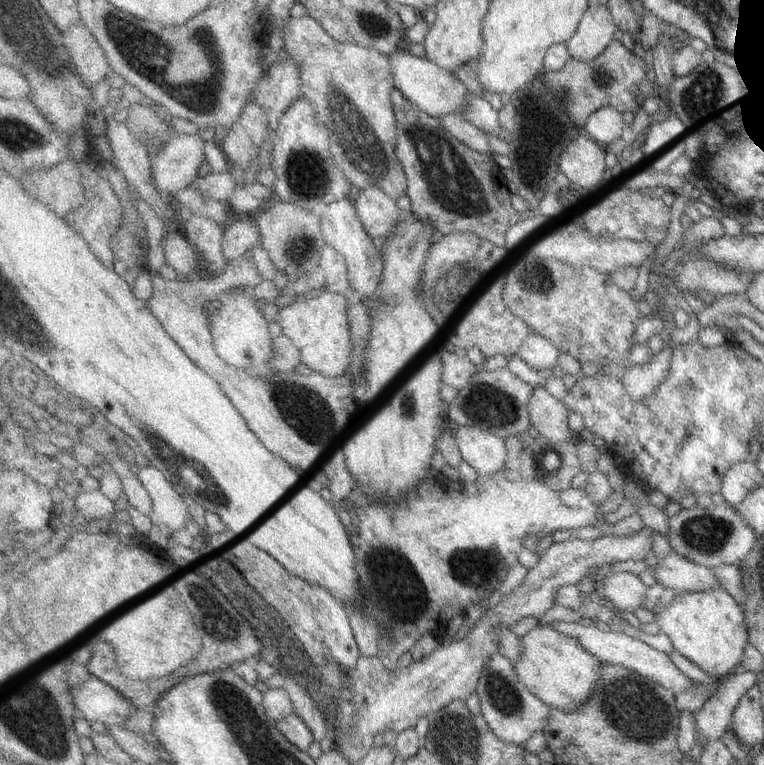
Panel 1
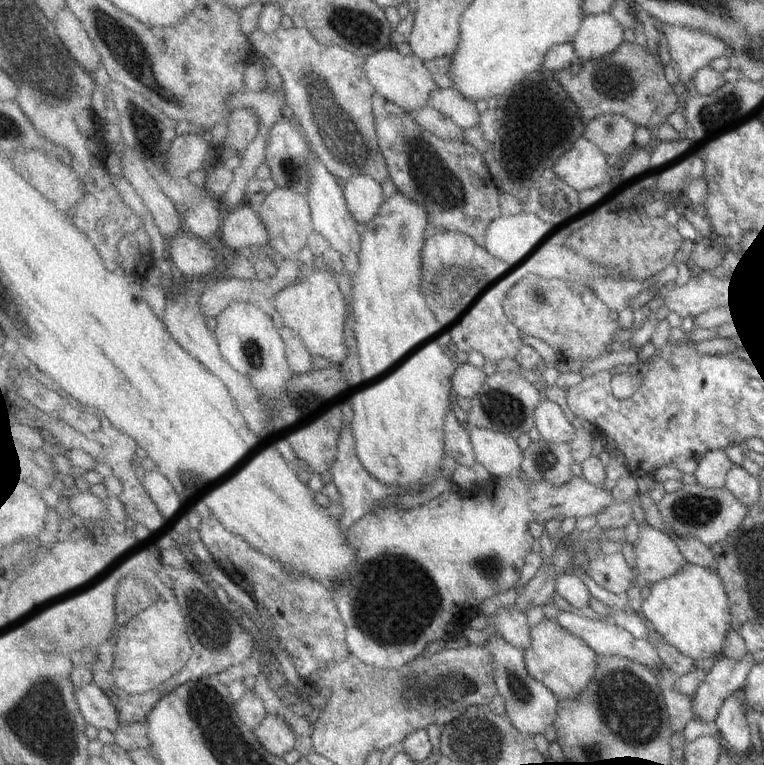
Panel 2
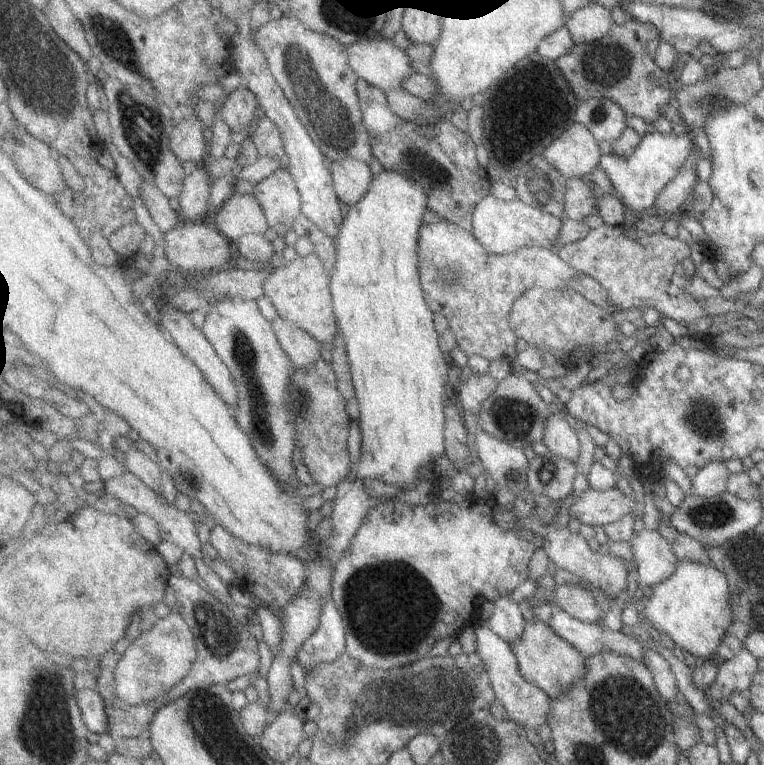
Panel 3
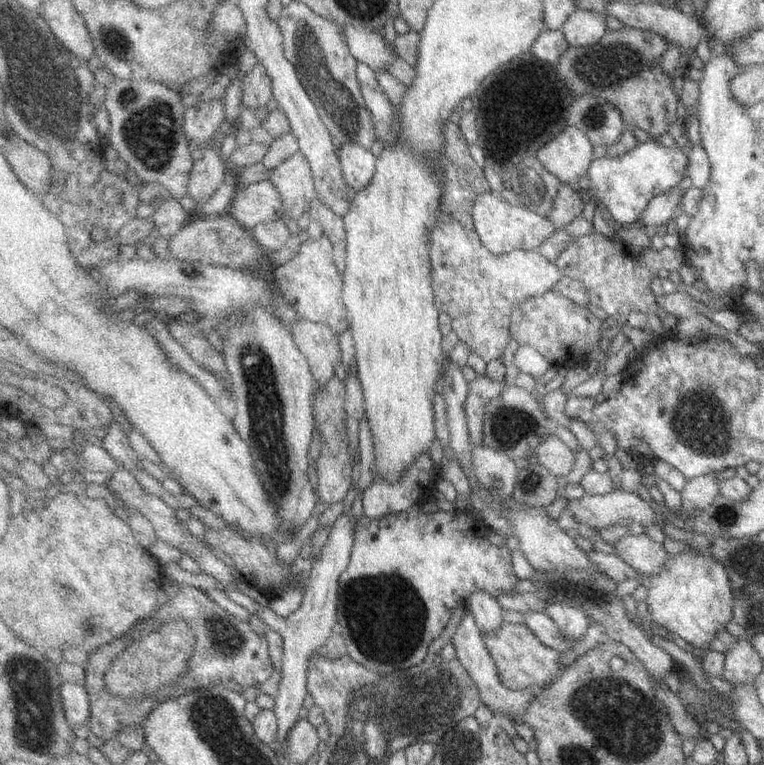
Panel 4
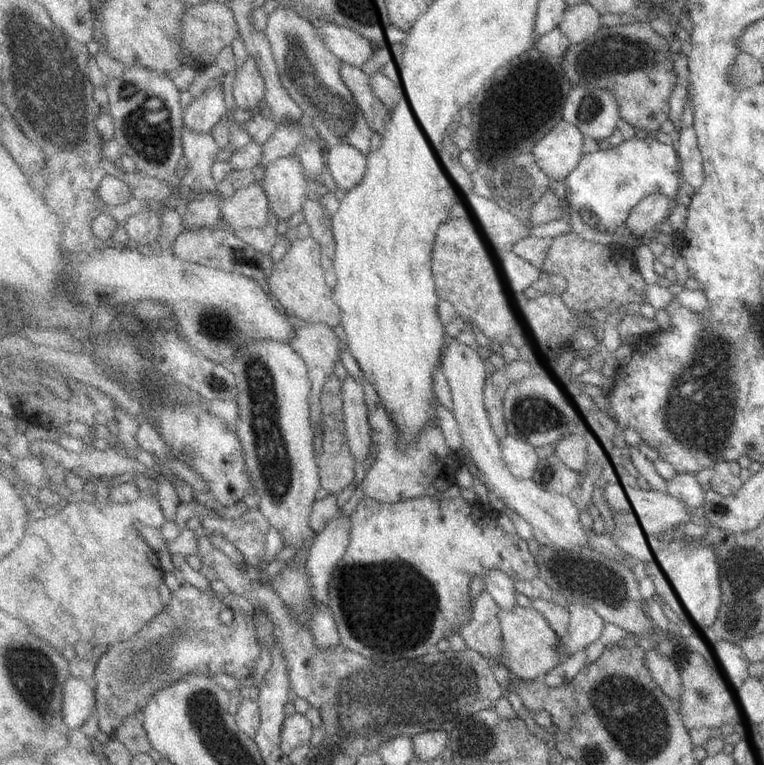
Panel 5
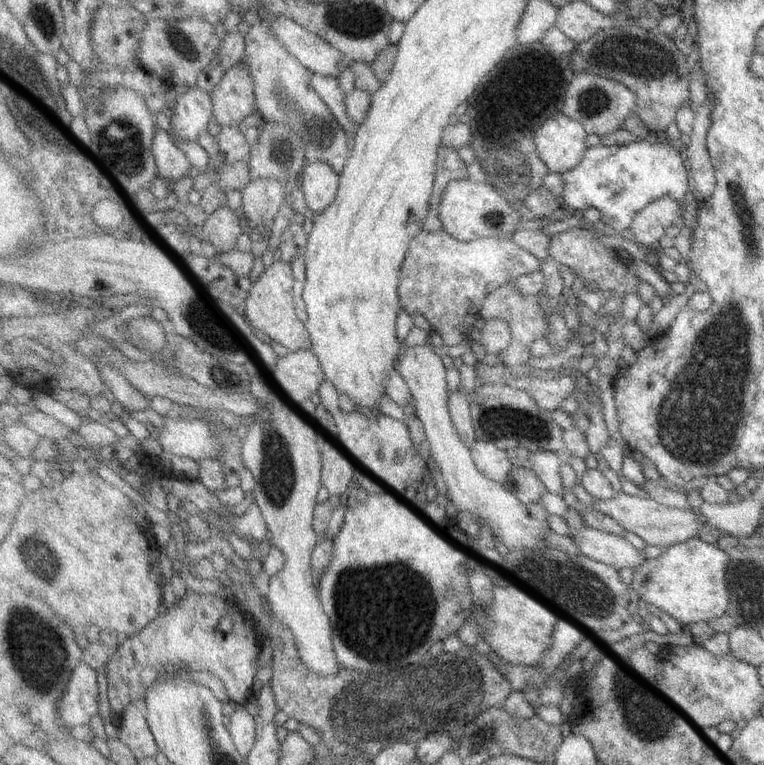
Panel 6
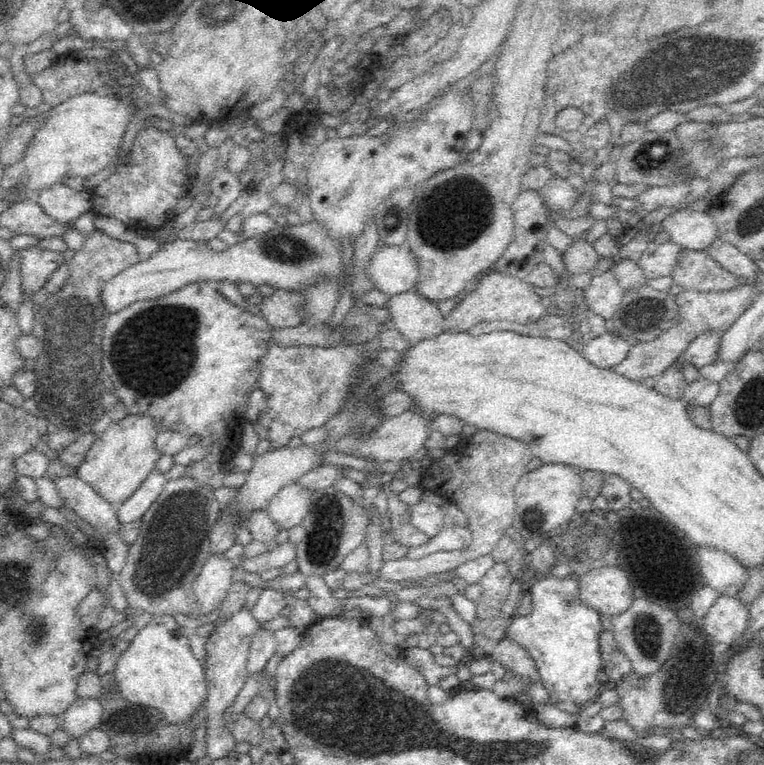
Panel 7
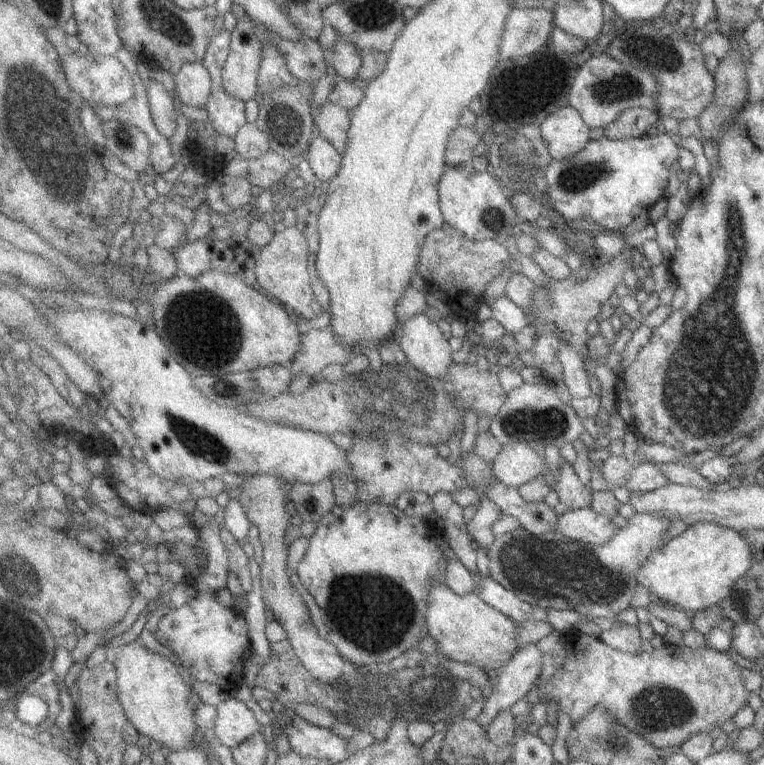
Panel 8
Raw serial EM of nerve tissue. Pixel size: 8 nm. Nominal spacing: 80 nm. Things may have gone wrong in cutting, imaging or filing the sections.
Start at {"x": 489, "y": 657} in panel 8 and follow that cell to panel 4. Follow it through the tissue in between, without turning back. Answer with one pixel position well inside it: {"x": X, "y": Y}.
{"x": 524, "y": 662}

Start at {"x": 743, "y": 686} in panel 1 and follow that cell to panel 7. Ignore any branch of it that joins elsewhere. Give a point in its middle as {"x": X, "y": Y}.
{"x": 85, "y": 715}

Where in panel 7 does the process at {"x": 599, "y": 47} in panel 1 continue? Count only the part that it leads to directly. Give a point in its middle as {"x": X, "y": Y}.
{"x": 727, "y": 620}

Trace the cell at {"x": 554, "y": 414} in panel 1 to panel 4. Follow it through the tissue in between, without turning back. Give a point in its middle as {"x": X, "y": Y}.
{"x": 554, "y": 455}

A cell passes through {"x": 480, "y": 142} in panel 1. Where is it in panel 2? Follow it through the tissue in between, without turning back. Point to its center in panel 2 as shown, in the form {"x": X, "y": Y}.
{"x": 428, "y": 118}

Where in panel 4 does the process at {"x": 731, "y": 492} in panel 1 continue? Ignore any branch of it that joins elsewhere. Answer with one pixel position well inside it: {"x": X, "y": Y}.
{"x": 699, "y": 495}

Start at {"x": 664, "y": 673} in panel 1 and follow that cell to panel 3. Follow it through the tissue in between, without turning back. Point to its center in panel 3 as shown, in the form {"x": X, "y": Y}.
{"x": 591, "y": 639}

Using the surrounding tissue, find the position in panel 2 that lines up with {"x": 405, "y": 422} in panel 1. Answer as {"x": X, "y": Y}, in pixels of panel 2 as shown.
{"x": 425, "y": 429}

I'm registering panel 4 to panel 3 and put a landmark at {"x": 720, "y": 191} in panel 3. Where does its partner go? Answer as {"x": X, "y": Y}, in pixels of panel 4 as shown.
{"x": 713, "y": 200}

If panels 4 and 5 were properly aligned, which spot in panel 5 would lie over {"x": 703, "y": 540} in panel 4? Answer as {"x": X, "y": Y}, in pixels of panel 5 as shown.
{"x": 694, "y": 539}

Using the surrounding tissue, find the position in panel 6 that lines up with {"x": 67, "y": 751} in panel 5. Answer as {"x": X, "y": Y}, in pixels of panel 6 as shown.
{"x": 82, "y": 746}

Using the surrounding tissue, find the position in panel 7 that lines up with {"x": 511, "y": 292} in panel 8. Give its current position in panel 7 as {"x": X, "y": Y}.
{"x": 459, "y": 520}

